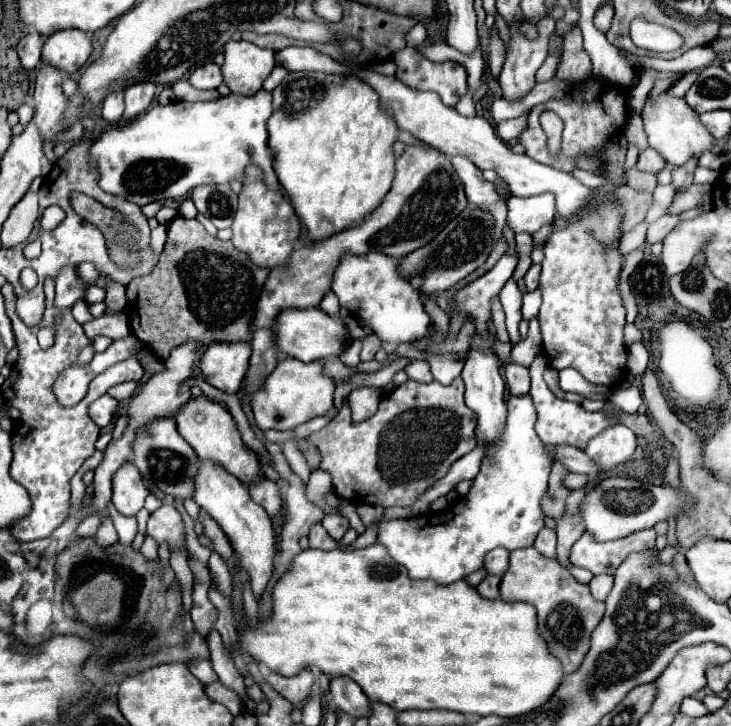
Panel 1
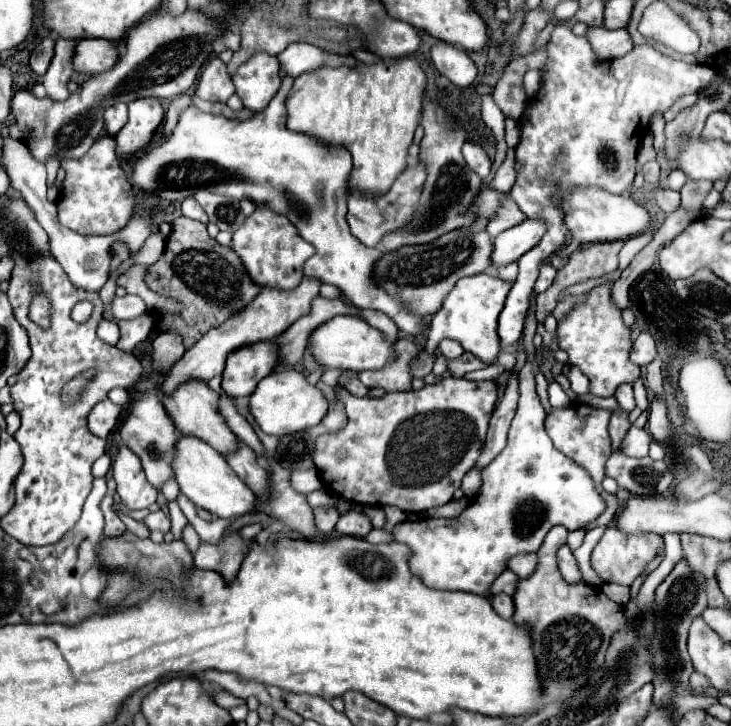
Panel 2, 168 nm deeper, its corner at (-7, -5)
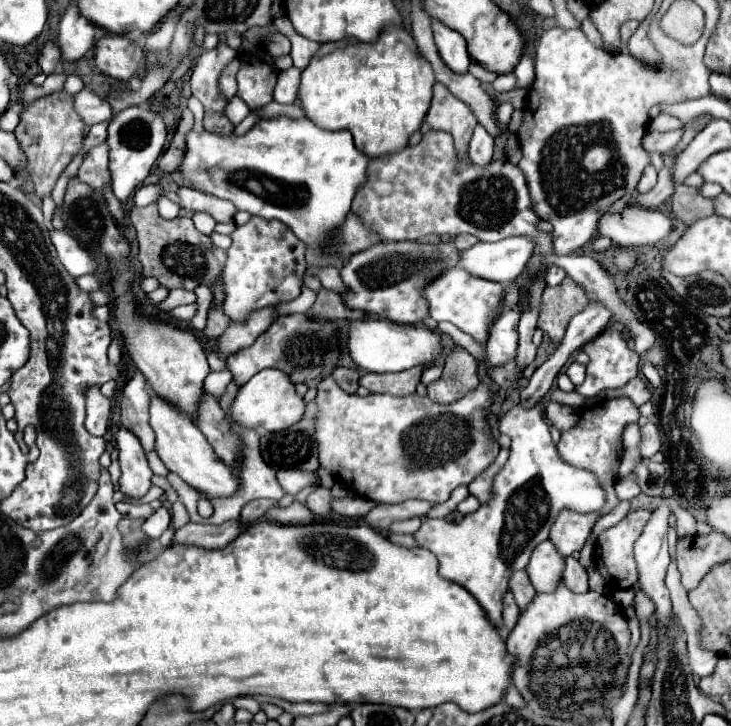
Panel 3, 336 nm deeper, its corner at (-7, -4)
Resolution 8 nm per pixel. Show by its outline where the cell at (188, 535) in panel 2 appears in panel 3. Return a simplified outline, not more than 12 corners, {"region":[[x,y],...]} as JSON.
{"region":[[179,501],[171,507],[171,525],[179,529],[189,523],[185,507]]}

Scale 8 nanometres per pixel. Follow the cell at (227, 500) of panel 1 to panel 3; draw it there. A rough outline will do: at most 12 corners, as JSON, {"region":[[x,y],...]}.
{"region":[[151,391],[155,451],[207,499],[237,491],[193,419]]}

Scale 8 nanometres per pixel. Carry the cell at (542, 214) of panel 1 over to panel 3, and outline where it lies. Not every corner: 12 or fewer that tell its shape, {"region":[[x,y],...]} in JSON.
{"region":[[529,237],[475,243],[459,267],[511,283],[533,255]]}

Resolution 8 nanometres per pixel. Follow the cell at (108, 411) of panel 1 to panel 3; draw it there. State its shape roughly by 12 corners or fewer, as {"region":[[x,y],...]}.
{"region":[[93,385],[85,393],[91,435],[103,437],[111,401]]}

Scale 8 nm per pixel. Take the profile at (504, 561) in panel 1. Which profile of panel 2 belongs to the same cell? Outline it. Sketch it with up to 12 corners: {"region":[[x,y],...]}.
{"region":[[517,554],[507,570],[525,578],[535,570],[535,554]]}

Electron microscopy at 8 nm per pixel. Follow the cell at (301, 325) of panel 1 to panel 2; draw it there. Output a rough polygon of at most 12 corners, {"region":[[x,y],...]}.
{"region":[[335,316],[309,336],[323,368],[383,368],[393,356],[377,328]]}

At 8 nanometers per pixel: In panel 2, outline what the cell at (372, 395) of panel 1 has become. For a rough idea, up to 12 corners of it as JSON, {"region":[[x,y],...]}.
{"region":[[345,372],[343,384],[355,396],[369,396],[369,388],[355,372]]}

